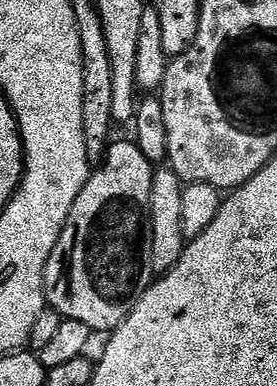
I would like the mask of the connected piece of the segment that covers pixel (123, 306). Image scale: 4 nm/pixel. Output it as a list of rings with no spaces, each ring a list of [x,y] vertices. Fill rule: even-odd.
[[[127,141],[127,143],[111,142],[106,150],[103,162],[91,170],[90,178],[86,180],[84,189],[80,189],[80,197],[76,197],[76,201],[68,213],[68,221],[60,233],[60,241],[56,241],[56,249],[52,249],[52,257],[48,257],[48,265],[46,266],[46,276],[44,277],[46,302],[51,308],[57,310],[63,319],[84,321],[84,325],[88,325],[91,332],[94,333],[98,333],[98,331],[112,333],[130,316],[142,294],[154,282],[156,276],[152,269],[152,237],[150,236],[150,202],[152,201],[152,177],[154,172],[155,168],[148,161],[148,157],[144,157],[144,153],[138,147],[138,144],[133,141]]]

